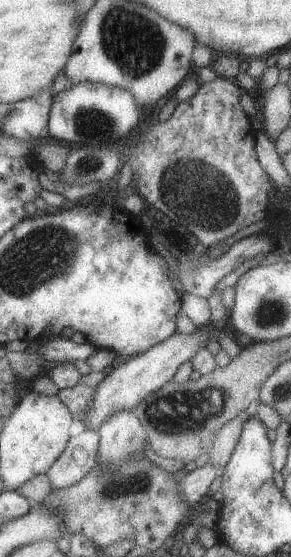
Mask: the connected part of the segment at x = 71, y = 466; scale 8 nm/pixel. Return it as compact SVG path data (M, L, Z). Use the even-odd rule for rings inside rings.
M86 428L69 442L57 463L47 472L56 489L74 486L99 466L99 430Z

